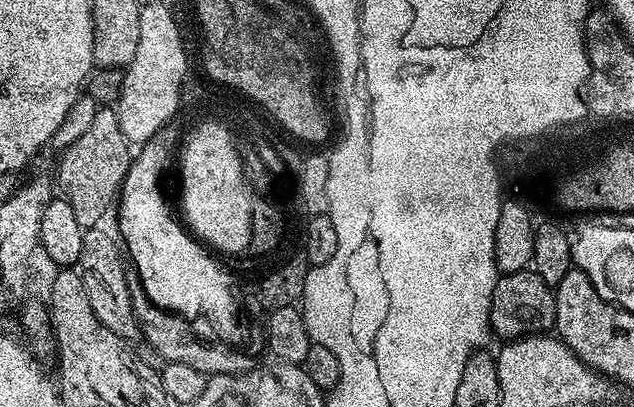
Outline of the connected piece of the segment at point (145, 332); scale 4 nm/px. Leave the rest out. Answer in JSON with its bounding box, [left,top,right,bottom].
[127,274,255,377]

